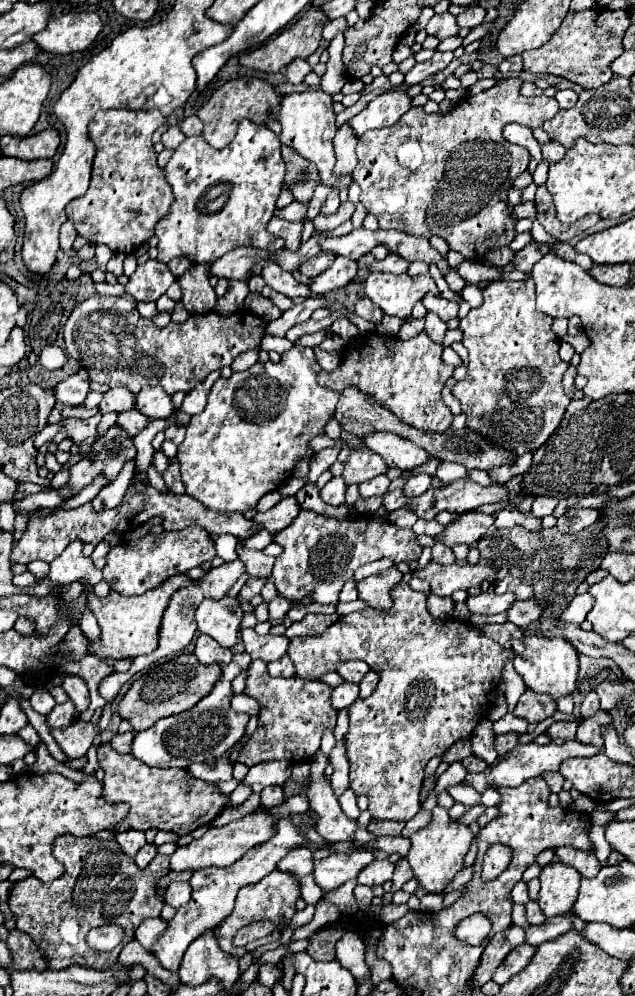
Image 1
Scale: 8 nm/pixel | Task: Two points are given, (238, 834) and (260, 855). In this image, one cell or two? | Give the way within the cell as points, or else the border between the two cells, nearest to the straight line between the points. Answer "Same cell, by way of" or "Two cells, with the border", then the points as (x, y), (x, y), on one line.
Two cells, with the border (193, 872), (208, 867), (224, 868), (233, 865), (238, 859), (242, 858), (242, 855), (248, 849), (260, 843), (265, 843), (272, 837), (277, 818)

